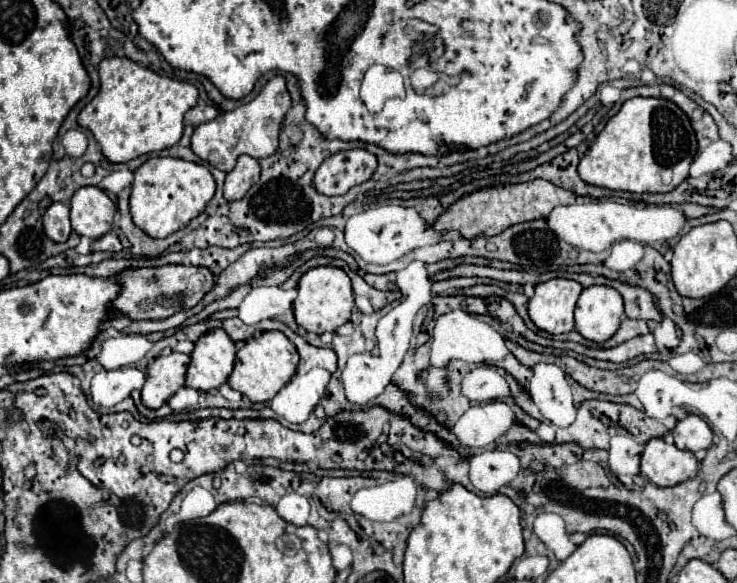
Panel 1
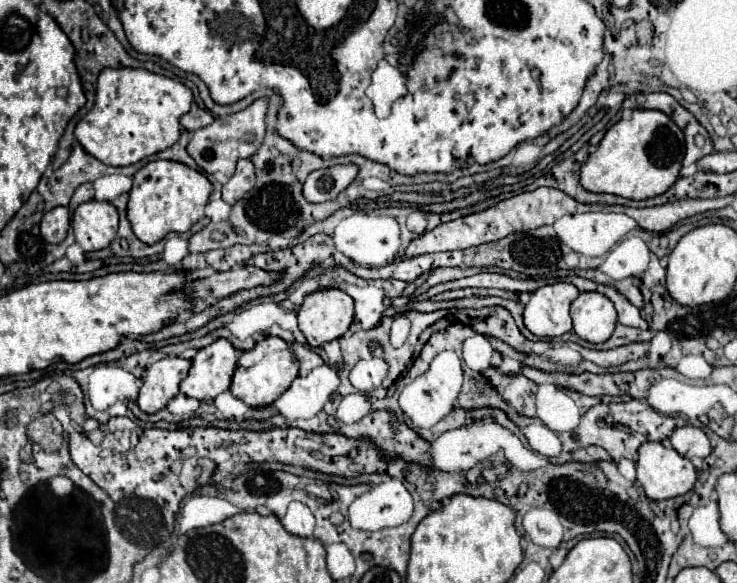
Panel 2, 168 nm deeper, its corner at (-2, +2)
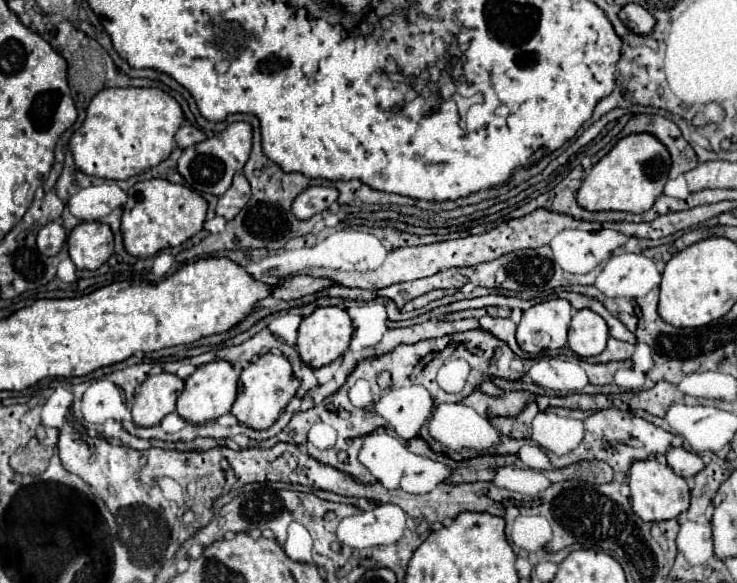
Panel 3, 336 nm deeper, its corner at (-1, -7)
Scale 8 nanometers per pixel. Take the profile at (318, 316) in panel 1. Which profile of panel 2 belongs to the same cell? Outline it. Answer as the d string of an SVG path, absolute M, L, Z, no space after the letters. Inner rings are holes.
M340 288L310 292L298 310L298 328L310 346L340 338L354 320L354 300Z

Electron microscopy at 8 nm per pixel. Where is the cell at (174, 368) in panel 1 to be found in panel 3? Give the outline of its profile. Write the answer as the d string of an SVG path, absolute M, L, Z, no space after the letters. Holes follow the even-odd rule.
M159 373L159 375L149 375L147 381L139 387L135 395L135 405L133 405L133 423L137 427L155 427L161 423L161 419L169 413L175 411L175 401L183 391L183 381L177 375L171 373Z

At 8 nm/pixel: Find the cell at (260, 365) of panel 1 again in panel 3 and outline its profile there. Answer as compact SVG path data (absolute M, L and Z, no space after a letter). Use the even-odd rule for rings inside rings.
M273 353L259 357L255 363L243 369L239 381L241 381L239 393L231 413L237 417L239 423L251 429L269 429L279 419L281 411L287 407L287 403L295 397L299 389L299 381L291 371L291 363L283 355L273 355Z

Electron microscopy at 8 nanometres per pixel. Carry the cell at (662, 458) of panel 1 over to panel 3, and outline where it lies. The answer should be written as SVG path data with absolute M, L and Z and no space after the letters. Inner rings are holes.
M657 459L635 461L629 469L629 489L631 489L631 507L643 521L667 521L675 519L689 509L689 487L683 477L675 475L669 465L659 463Z

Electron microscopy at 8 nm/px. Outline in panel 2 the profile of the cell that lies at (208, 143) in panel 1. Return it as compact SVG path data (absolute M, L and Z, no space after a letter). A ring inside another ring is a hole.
M258 98L248 108L230 116L220 116L212 124L200 130L194 130L190 134L188 154L196 160L202 172L206 174L224 172L226 176L232 176L236 168L236 160L252 158L254 152L262 146L266 136L266 110L268 110L268 102L264 98Z

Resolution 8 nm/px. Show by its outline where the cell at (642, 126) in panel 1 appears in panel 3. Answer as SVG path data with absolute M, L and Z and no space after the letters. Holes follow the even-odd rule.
M649 133L623 137L597 165L591 167L587 179L579 189L577 203L587 211L645 213L663 193L669 167L671 157L667 149L663 149L663 145L659 145L659 141L655 141L655 137L651 137Z

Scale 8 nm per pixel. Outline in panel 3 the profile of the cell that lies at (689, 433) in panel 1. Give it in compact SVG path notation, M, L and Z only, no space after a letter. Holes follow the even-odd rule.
M675 447L675 449L667 451L667 465L673 469L675 475L679 475L683 479L697 475L705 467L705 463L701 461L701 457L697 453L685 451L683 447Z

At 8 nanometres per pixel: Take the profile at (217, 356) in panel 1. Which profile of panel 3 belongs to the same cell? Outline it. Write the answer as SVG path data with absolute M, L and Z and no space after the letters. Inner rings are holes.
M211 361L207 365L197 367L197 371L185 381L185 389L177 399L177 413L181 419L193 425L203 425L215 421L217 417L231 411L231 405L237 397L237 373L227 361Z

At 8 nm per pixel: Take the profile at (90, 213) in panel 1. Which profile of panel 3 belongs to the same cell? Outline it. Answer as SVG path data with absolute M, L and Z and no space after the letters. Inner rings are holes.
M79 223L67 239L67 249L77 269L95 271L113 253L113 233L105 223Z

